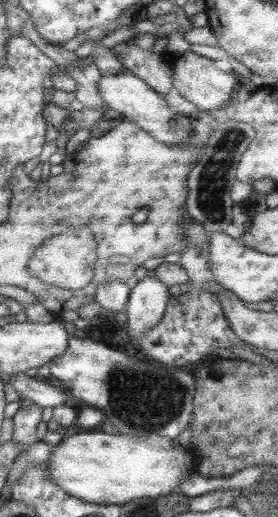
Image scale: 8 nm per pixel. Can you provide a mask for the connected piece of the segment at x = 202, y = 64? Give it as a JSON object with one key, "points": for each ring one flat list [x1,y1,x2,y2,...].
{"points":[[184,50,183,54,176,58,171,68,170,78,172,78,172,89,176,89,176,92,194,105,198,111,212,111,228,104,234,85,241,81,234,73,218,70,211,59,190,50]]}

